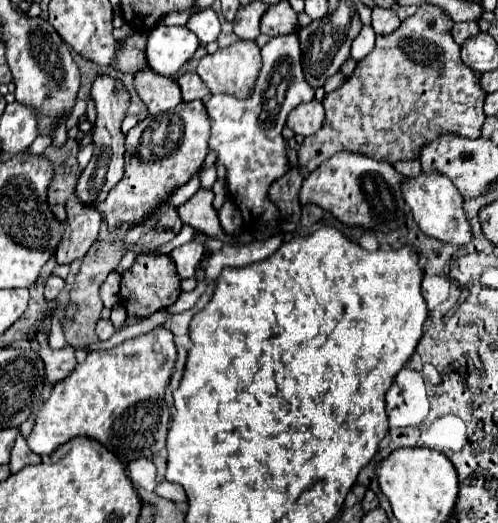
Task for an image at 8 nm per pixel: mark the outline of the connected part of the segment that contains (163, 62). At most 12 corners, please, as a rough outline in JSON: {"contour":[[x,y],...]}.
{"contour":[[156,25],[148,33],[148,63],[176,75],[198,49],[186,27]]}

